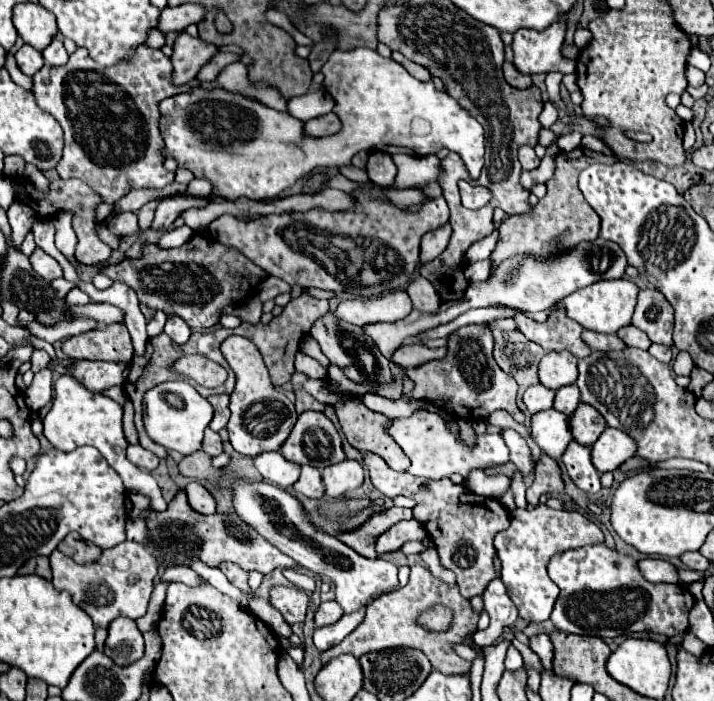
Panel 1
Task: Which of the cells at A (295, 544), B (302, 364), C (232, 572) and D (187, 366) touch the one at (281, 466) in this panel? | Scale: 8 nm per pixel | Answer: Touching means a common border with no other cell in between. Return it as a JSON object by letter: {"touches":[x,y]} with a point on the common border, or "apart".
{"A":{"touches":[271,483]},"B":"apart","C":"apart","D":"apart"}

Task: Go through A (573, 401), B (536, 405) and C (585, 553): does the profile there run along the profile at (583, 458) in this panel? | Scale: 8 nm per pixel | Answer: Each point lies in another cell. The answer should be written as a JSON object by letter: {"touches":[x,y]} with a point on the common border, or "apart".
{"A":"apart","B":"apart","C":"apart"}

